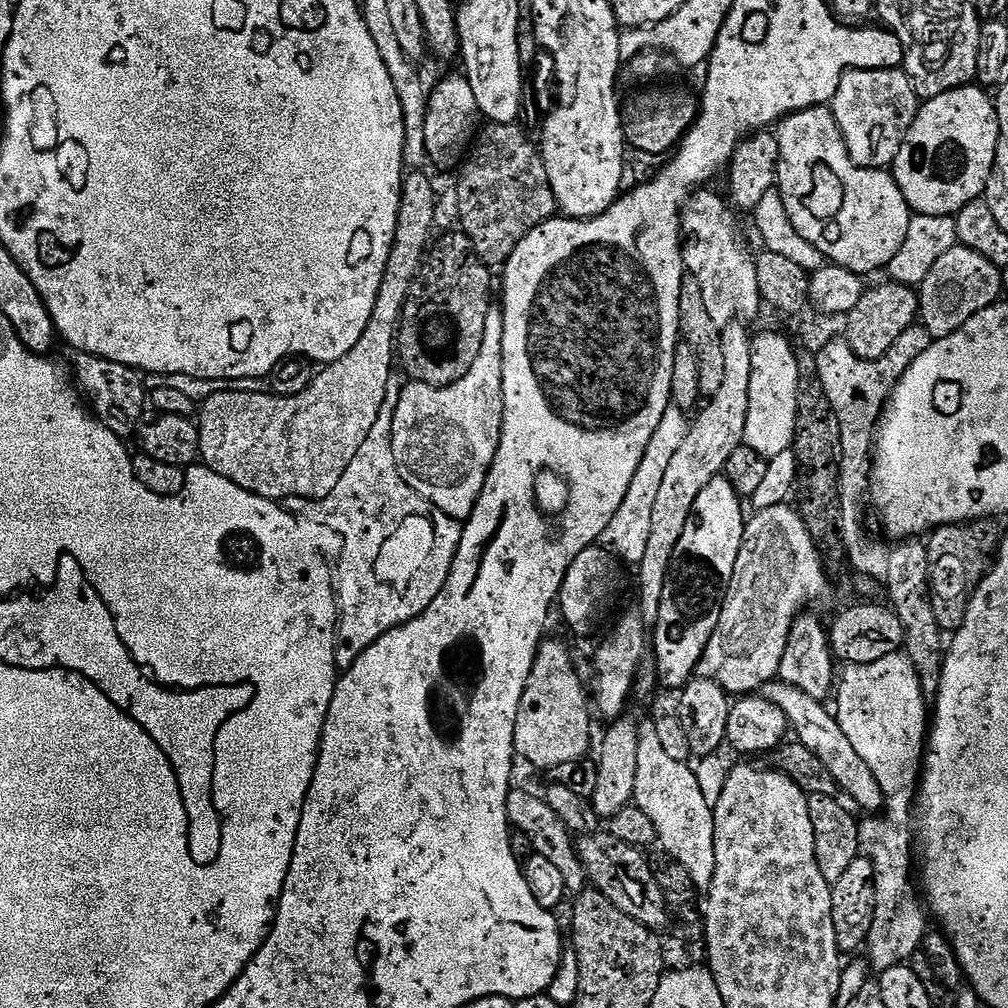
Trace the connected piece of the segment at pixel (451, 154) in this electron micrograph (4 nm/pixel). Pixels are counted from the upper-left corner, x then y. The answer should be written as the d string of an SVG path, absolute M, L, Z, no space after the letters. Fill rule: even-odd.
M457 74L448 76L436 84L436 89L426 96L424 110L424 154L429 161L433 160L440 168L455 169L463 161L474 133L481 123L478 101L474 98L474 90L470 90L467 76ZM473 131L473 132L472 132Z

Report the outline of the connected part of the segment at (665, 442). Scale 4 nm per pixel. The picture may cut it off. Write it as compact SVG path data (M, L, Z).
M670 406L666 414L662 414L662 422L658 422L658 430L654 430L654 438L650 438L646 454L642 454L642 462L638 462L634 482L630 482L630 490L626 490L622 506L618 506L618 514L610 518L610 526L606 526L606 530L600 535L599 543L615 553L625 565L628 563L639 566L642 554L646 554L646 542L650 538L650 518L654 518L654 502L662 486L662 478L666 475L674 454L682 446L682 442L686 442L689 427L689 417L680 408Z

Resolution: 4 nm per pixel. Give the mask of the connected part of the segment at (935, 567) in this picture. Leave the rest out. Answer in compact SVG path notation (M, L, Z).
M996 518L969 520L966 524L946 524L931 533L928 545L928 582L932 586L934 618L945 633L959 633L968 619L968 607L976 595L976 588L994 563L1001 539L1001 521Z

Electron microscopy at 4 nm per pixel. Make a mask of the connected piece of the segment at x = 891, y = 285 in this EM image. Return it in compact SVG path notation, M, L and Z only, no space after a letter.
M886 280L884 284L865 289L861 301L854 306L854 310L848 312L844 320L844 339L856 357L864 361L876 361L884 357L894 342L917 323L919 311L919 293L911 285Z

